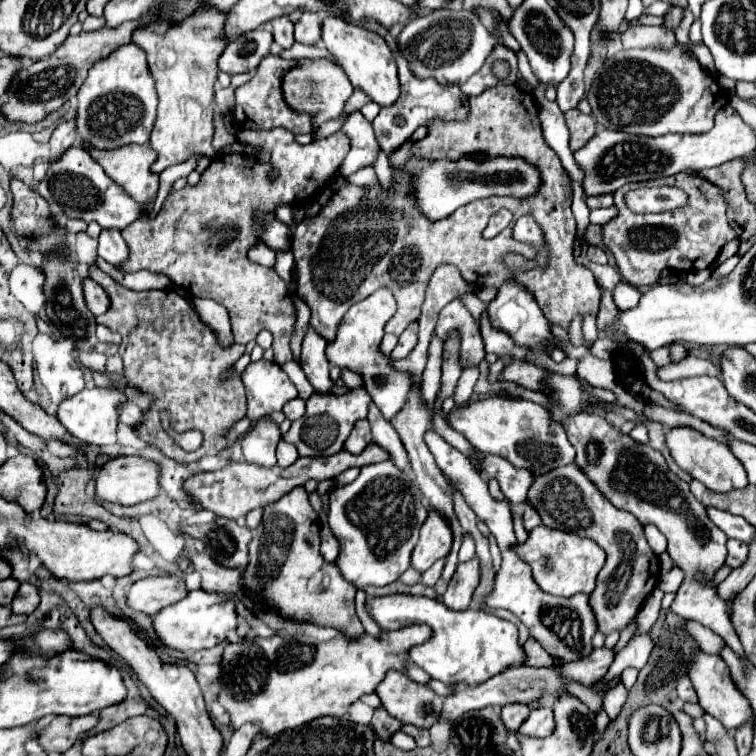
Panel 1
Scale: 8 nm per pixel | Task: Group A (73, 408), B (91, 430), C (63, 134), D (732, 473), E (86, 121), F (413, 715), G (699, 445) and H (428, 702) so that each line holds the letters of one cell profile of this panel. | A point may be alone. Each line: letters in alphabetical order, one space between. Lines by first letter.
A B
C
D G
E
F H

